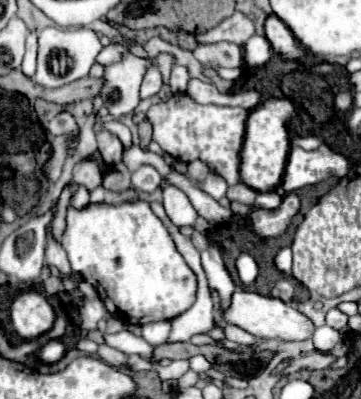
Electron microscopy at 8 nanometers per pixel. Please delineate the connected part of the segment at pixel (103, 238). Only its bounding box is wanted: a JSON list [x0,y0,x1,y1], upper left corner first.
[60,201,196,325]

